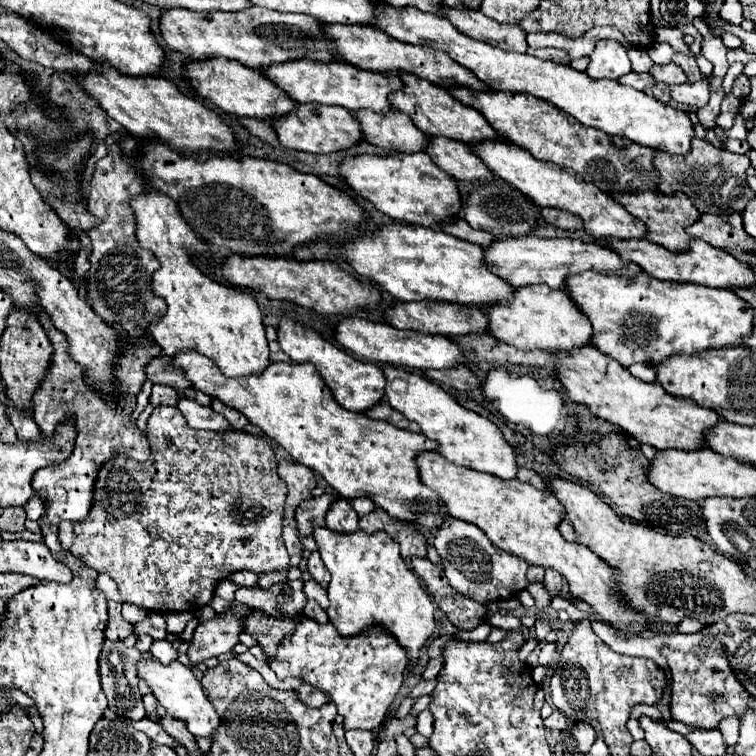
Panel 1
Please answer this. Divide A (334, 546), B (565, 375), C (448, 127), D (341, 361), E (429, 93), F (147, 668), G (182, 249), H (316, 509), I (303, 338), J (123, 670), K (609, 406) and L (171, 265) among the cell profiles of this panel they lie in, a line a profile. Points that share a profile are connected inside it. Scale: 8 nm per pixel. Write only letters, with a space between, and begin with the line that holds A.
A
B K
C E
D I
F
G L
H
J

